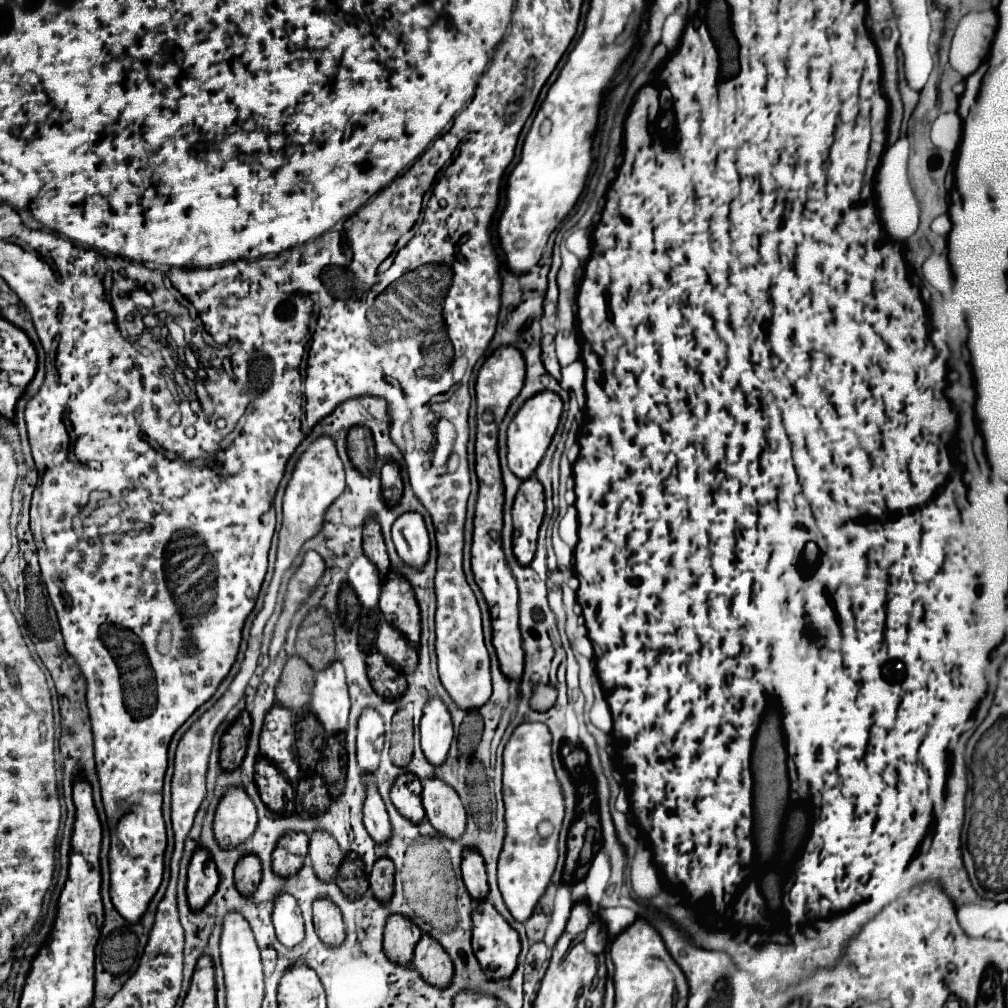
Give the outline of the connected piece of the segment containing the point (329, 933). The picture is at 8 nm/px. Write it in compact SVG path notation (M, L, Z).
M317 900L313 904L313 922L315 932L323 944L339 948L345 942L345 924L341 920L339 908L329 900Z

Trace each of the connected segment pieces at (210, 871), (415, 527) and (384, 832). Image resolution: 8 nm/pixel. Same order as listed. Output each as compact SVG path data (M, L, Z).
M197 850L191 858L187 878L187 900L193 912L199 912L207 906L217 890L217 884L219 872L217 868L209 868L209 854L205 850Z
M407 512L395 520L391 532L393 532L393 542L399 558L407 566L415 570L423 570L431 550L429 532L423 518L417 516L415 512Z
M365 776L367 800L365 800L365 806L363 806L363 822L365 822L369 836L377 844L385 844L391 838L391 824L389 824L385 804L383 804L373 780L375 780L375 776Z

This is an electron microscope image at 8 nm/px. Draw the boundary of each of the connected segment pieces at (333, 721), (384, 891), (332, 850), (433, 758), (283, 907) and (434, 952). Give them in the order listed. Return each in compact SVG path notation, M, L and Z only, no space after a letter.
M335 660L329 670L317 672L311 698L311 712L323 724L327 736L347 730L349 692L341 662Z
M389 858L377 860L373 872L369 876L371 892L379 902L387 902L393 896L393 862Z
M313 832L309 838L309 858L313 862L317 878L331 880L339 870L343 852L337 848L337 842L329 834Z
M433 698L421 718L421 748L429 764L441 766L449 754L453 740L453 724L445 704L439 698Z
M281 894L277 898L275 908L273 908L273 926L275 926L279 942L285 948L293 948L305 940L303 916L293 896Z
M427 934L421 936L415 948L413 966L421 978L435 988L447 988L453 980L453 962L449 960L449 954Z

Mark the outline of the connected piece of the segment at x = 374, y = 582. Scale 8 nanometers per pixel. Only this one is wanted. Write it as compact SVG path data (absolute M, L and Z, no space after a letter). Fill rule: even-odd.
M359 556L349 568L349 584L353 586L365 610L377 608L381 594L381 578L377 576L377 568L373 568L373 564L365 556Z

